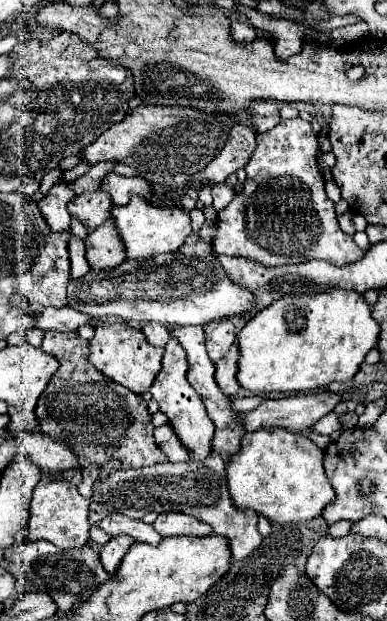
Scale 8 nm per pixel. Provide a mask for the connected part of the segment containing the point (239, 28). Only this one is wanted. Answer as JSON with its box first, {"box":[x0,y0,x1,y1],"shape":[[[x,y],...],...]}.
{"box":[232,21,256,43],"shape":[[[234,21],[234,23],[232,23],[232,37],[234,37],[234,41],[238,41],[238,43],[250,43],[250,41],[256,37],[256,31],[254,31],[254,27],[252,27],[250,23],[246,23],[246,21]]]}

